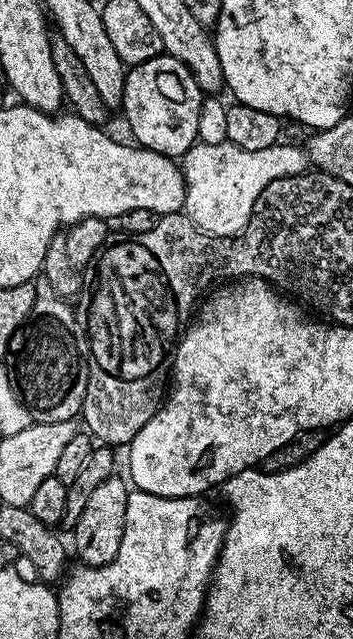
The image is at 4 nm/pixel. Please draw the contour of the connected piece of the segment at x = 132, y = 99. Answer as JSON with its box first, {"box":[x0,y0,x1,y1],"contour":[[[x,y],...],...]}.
{"box":[121,54,204,158],"contour":[[[163,54],[127,71],[122,95],[121,115],[126,115],[133,143],[156,154],[181,158],[198,139],[196,125],[200,123],[200,106],[204,99],[196,78],[176,57]]]}

